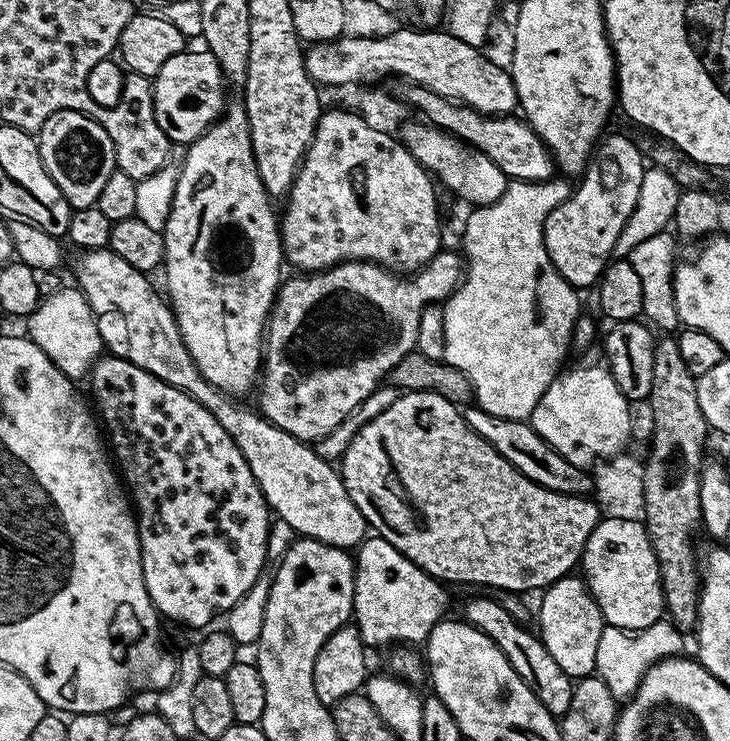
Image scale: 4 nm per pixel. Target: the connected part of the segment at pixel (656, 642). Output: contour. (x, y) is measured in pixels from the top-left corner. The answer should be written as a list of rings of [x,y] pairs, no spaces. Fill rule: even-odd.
[[[661,620],[635,635],[624,631],[623,628],[605,625],[602,636],[598,640],[595,673],[603,678],[617,700],[629,699],[636,692],[642,677],[657,661],[683,653],[683,636],[685,635],[681,629],[668,620]]]

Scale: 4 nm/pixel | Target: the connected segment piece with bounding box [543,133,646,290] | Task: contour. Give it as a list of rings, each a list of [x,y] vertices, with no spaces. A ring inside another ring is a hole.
[[[609,133],[593,149],[578,188],[575,187],[566,202],[560,203],[547,215],[543,224],[547,256],[572,287],[585,290],[603,277],[613,257],[612,252],[621,234],[625,233],[626,221],[637,206],[645,167],[643,151],[641,154],[630,139]]]

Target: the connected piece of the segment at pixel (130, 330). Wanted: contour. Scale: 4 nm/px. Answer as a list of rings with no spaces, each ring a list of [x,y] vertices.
[[[99,248],[93,252],[87,250],[79,253],[80,257],[76,260],[76,280],[80,292],[86,298],[86,302],[90,302],[90,310],[95,314],[96,325],[98,326],[98,334],[104,340],[105,349],[113,356],[120,356],[124,360],[134,362],[134,366],[138,366],[142,370],[146,370],[150,374],[154,374],[154,378],[162,378],[162,382],[166,382],[170,386],[174,386],[178,390],[182,390],[190,398],[194,398],[202,406],[206,406],[206,410],[210,410],[214,414],[214,418],[218,418],[218,422],[222,422],[222,430],[226,430],[226,434],[230,434],[230,438],[234,438],[234,446],[238,446],[238,450],[242,450],[242,458],[246,458],[246,466],[250,466],[250,474],[254,474],[254,478],[258,482],[258,486],[262,490],[265,502],[268,503],[269,509],[280,519],[286,522],[286,526],[290,526],[293,533],[297,537],[307,538],[310,540],[317,540],[323,544],[329,544],[335,548],[343,548],[345,550],[355,550],[364,543],[366,537],[369,535],[370,529],[366,518],[362,514],[362,510],[358,510],[358,506],[354,506],[354,498],[350,498],[350,494],[346,494],[346,486],[342,482],[339,471],[329,461],[324,460],[315,450],[311,443],[294,438],[286,430],[282,430],[278,426],[274,426],[271,422],[264,419],[259,411],[248,408],[243,408],[243,403],[237,402],[233,397],[227,396],[226,393],[215,388],[210,382],[206,382],[206,378],[202,378],[202,374],[198,370],[198,366],[194,366],[194,358],[190,358],[190,350],[186,350],[186,342],[182,342],[182,334],[178,330],[178,322],[176,315],[172,312],[172,306],[168,303],[163,295],[156,293],[156,288],[151,284],[149,277],[145,273],[134,270],[134,266],[130,266],[130,262],[125,262],[123,258],[118,258],[118,254],[114,254],[111,250],[106,248]]]

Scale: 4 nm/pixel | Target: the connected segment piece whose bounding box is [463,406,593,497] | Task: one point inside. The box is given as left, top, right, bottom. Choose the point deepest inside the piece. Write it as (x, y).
(516, 440)

